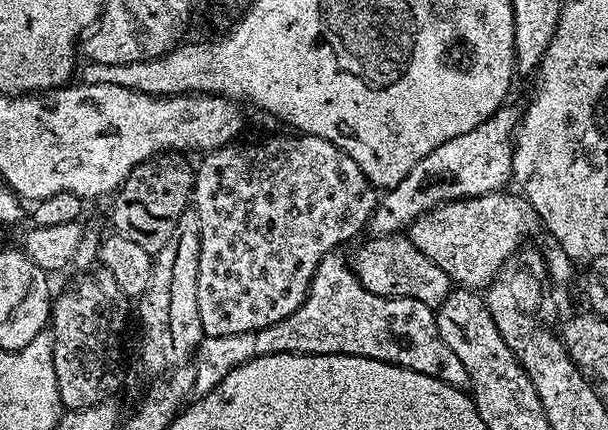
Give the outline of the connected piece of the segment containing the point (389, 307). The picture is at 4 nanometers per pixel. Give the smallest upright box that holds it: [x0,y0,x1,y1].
[192,253,469,397]

